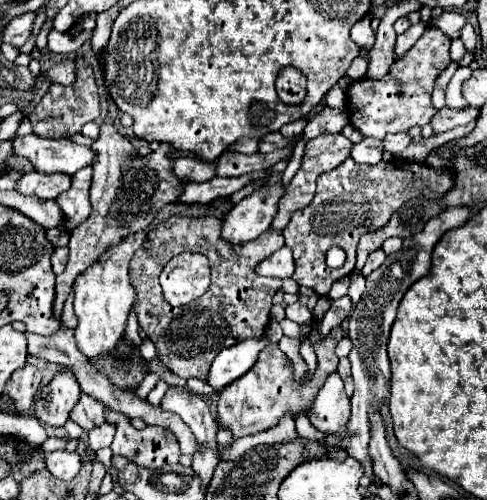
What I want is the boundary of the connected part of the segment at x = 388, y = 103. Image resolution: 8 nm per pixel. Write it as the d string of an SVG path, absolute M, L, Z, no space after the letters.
M427 25L425 33L419 37L413 49L409 49L401 61L395 61L391 65L391 71L385 75L385 79L355 81L347 89L347 103L353 107L347 109L351 125L359 129L363 137L383 139L385 133L407 131L413 125L429 123L431 117L435 115L435 107L431 105L433 83L439 77L439 73L451 63L449 45L451 39L441 29Z

